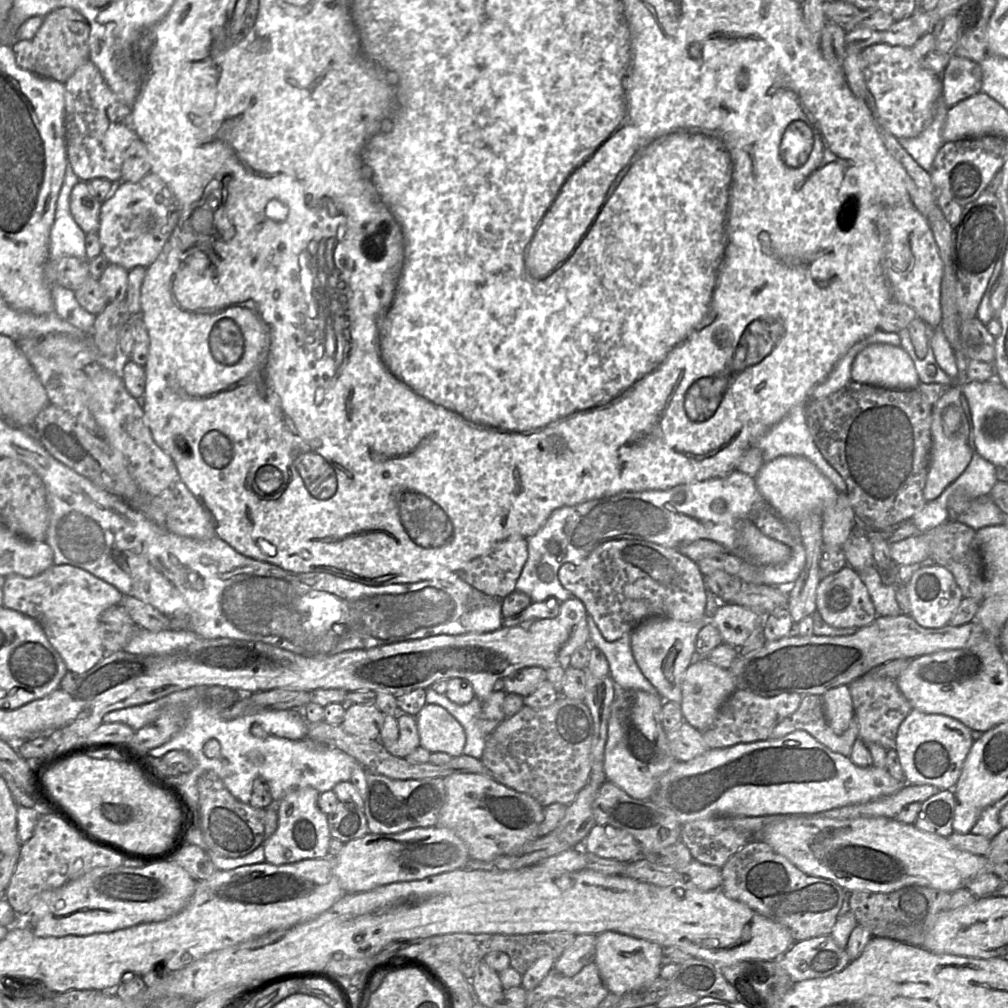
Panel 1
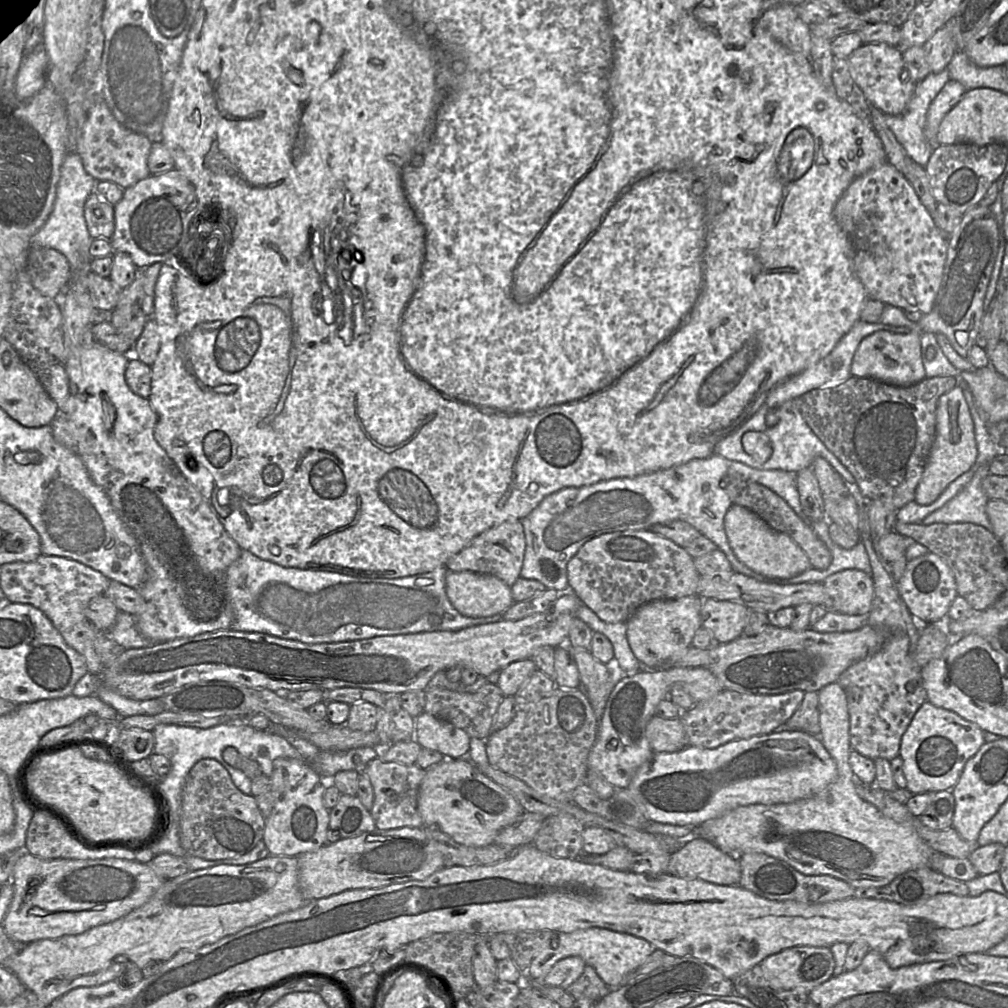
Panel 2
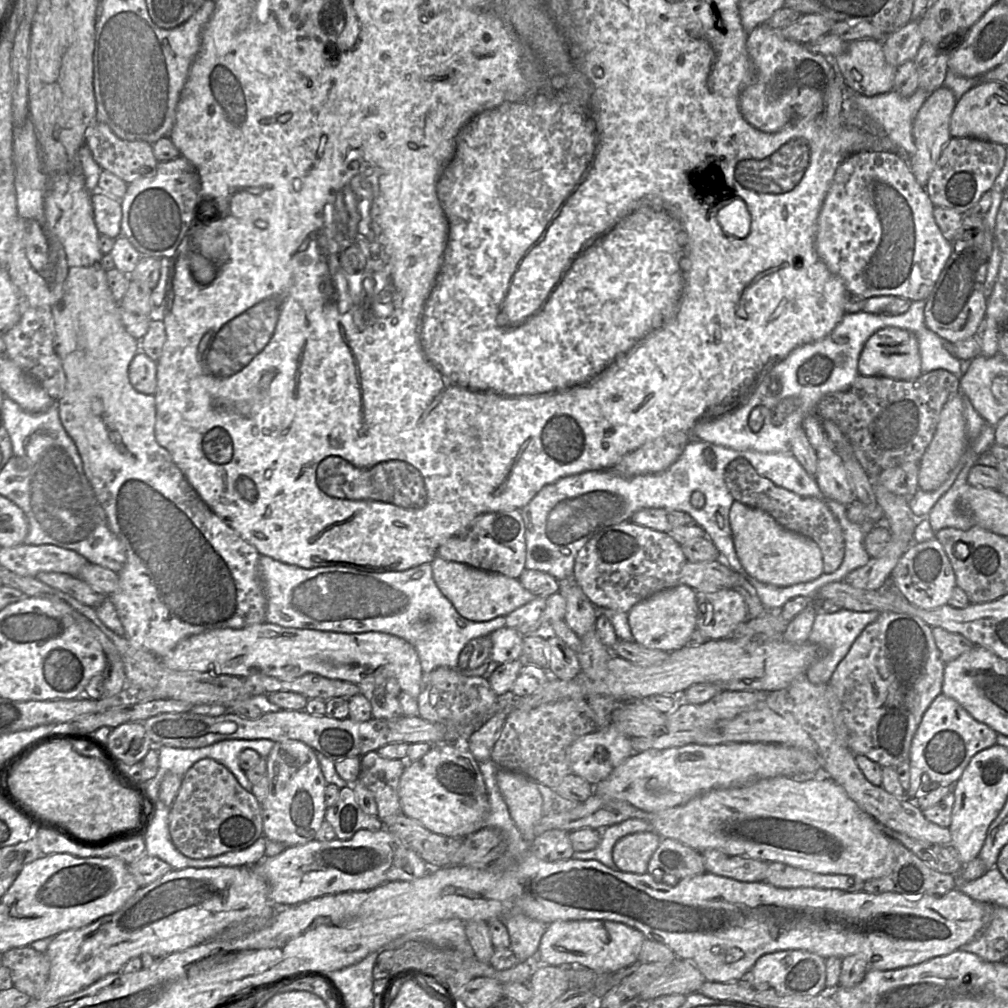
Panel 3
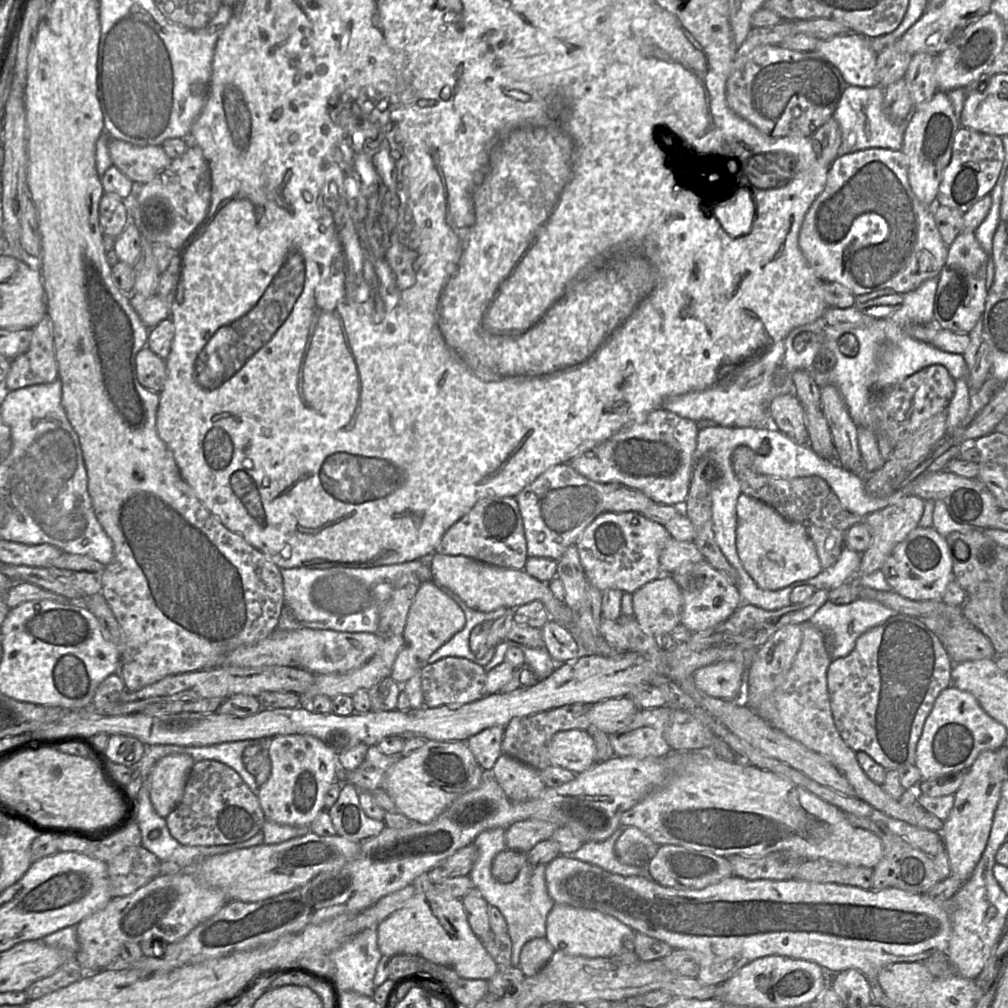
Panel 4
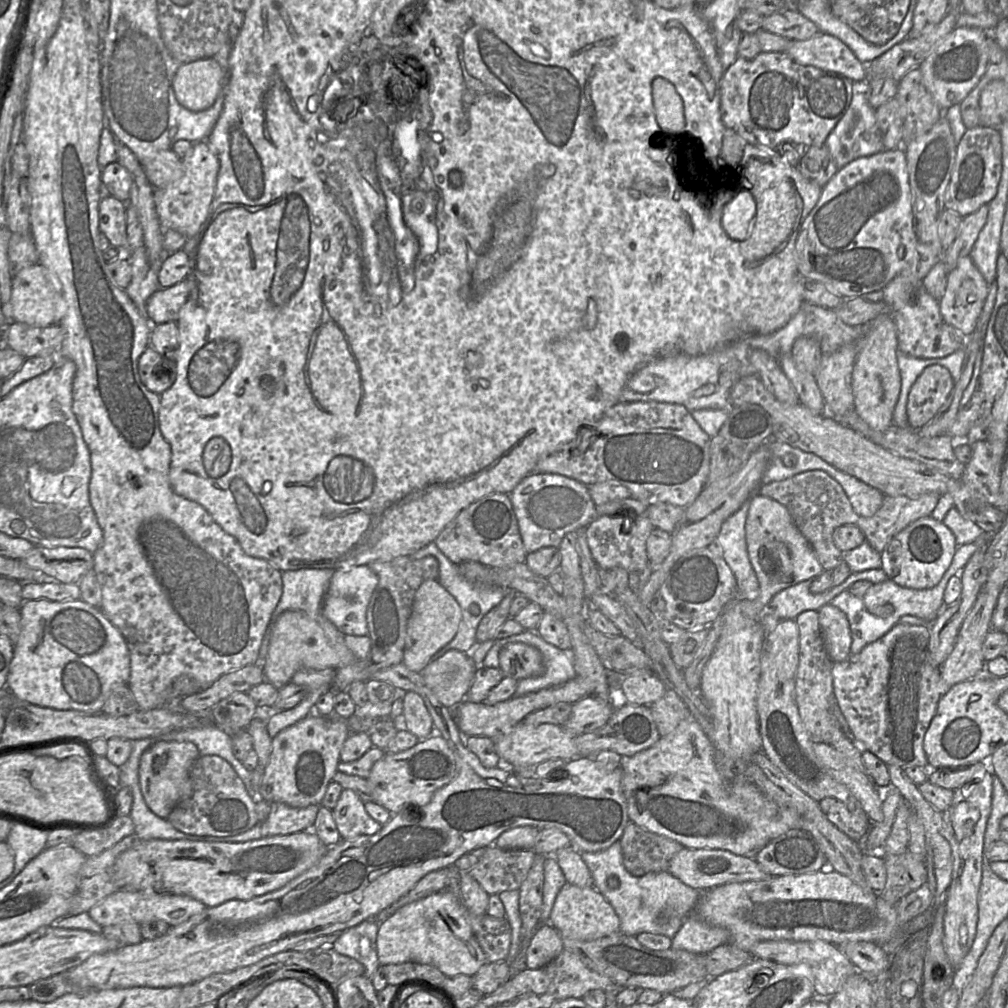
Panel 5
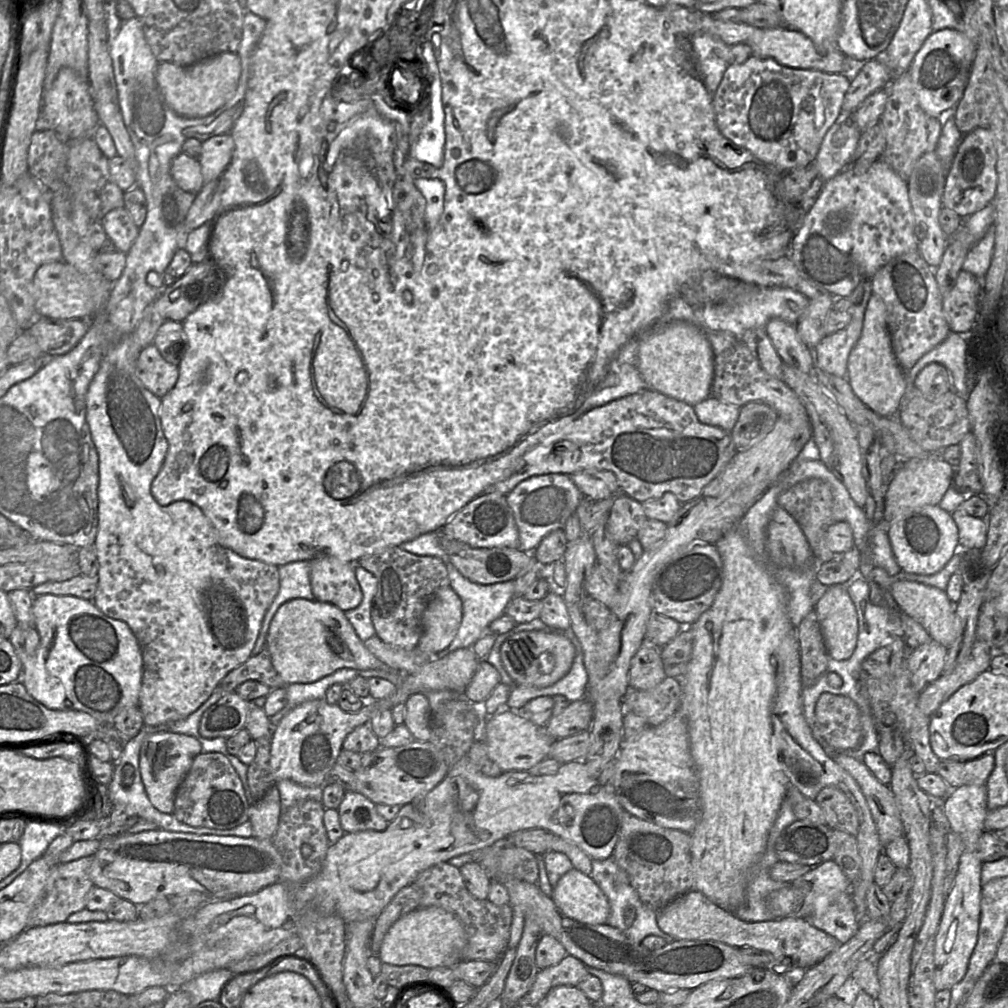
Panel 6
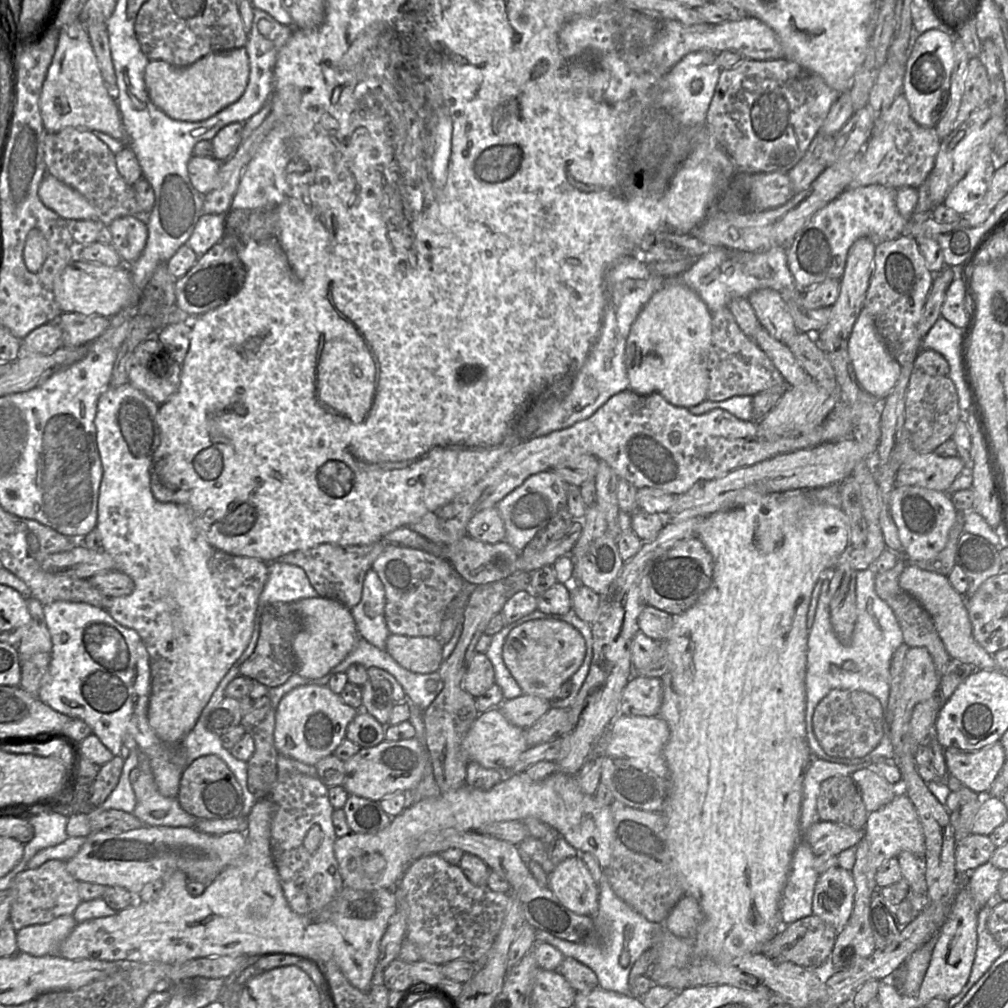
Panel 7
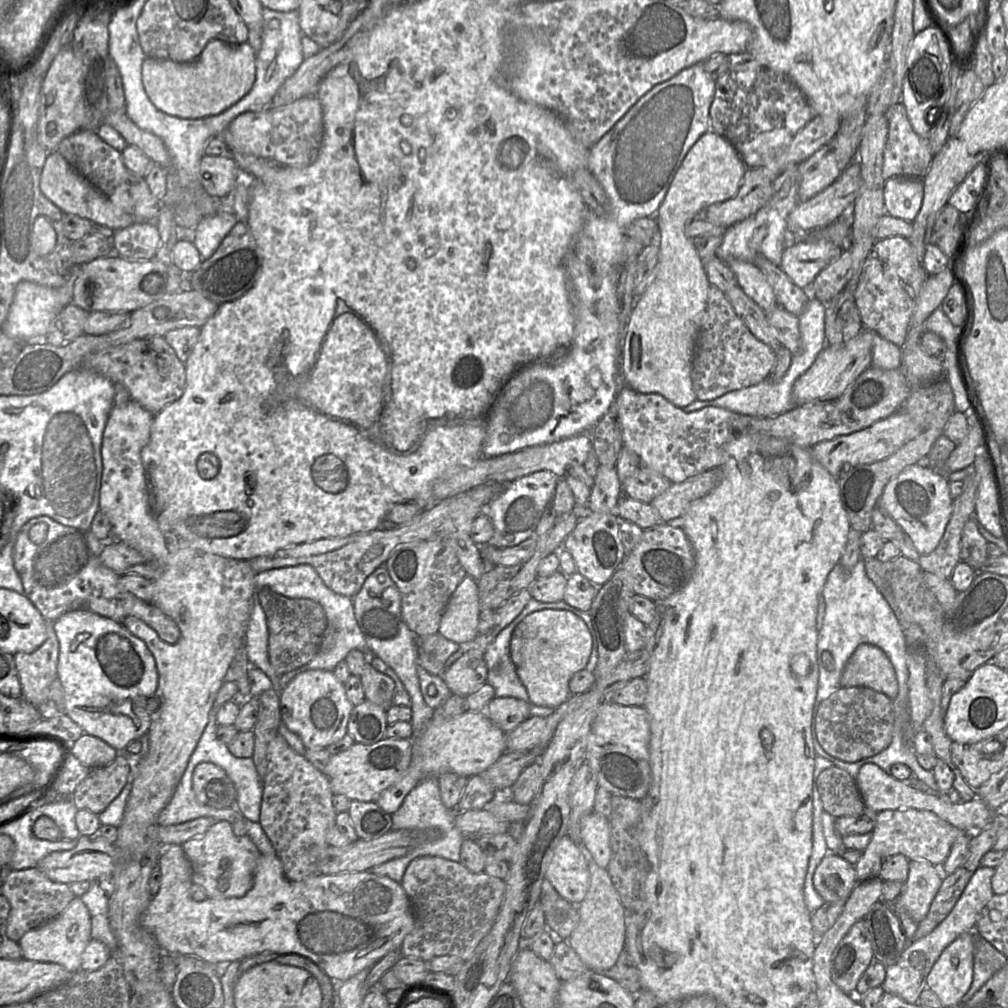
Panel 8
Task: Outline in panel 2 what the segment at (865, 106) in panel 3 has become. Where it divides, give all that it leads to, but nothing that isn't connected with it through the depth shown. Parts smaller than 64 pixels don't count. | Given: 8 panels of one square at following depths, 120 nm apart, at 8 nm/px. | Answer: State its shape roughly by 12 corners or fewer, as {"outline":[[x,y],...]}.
{"outline":[[948,69],[917,83],[906,109],[884,115],[907,154],[925,167],[928,108],[950,80]]}

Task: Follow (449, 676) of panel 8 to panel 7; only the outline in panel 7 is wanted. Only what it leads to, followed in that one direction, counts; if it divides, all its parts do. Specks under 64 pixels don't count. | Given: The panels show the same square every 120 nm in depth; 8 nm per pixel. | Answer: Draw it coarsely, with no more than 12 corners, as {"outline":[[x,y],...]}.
{"outline":[[475,652],[463,687],[477,698],[495,684],[485,653]]}

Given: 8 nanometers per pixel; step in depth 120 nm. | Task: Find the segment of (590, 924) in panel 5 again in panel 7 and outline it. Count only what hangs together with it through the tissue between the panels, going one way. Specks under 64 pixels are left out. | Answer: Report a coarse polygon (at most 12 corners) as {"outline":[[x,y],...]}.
{"outline":[[579,856],[557,864],[549,887],[572,912],[594,917],[599,884]]}

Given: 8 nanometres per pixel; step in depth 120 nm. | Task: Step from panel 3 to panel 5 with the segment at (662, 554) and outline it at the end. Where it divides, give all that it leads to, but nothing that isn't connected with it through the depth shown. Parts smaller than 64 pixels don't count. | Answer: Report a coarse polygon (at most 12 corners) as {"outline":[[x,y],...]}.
{"outline":[[645,514],[595,516],[585,528],[599,569],[649,568]]}

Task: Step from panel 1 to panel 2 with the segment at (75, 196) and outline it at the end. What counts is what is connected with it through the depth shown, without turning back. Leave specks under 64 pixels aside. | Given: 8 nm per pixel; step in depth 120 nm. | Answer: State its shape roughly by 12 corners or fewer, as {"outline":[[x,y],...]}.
{"outline":[[93,191],[84,205],[90,236],[111,239],[114,205]]}

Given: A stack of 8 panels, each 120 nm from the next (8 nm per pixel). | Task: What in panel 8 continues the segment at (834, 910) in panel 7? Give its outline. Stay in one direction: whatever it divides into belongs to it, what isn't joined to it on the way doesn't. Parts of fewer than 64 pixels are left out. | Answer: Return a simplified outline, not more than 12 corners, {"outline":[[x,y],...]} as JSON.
{"outline":[[828,853],[813,876],[827,902],[846,901],[857,885],[854,865]]}

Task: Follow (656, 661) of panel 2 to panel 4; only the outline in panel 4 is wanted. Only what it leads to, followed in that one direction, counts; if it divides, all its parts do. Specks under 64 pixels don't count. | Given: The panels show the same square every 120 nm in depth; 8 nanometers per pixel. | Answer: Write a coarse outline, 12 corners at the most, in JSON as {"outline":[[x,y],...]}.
{"outline":[[668,574],[635,591],[633,617],[665,640],[681,622],[683,595]]}

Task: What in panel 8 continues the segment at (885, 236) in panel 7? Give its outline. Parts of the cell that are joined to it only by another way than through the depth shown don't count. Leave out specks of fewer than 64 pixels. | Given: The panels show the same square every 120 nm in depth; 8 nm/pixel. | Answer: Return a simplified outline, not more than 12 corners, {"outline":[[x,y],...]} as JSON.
{"outline":[[826,239],[787,245],[780,269],[800,288],[843,248]]}

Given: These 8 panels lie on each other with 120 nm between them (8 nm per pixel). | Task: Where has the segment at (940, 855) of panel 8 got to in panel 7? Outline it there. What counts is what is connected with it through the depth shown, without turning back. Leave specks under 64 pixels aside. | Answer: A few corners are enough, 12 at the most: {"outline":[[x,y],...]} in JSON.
{"outline":[[900,790],[868,813],[868,866],[875,874],[903,851],[924,857],[925,839]]}

